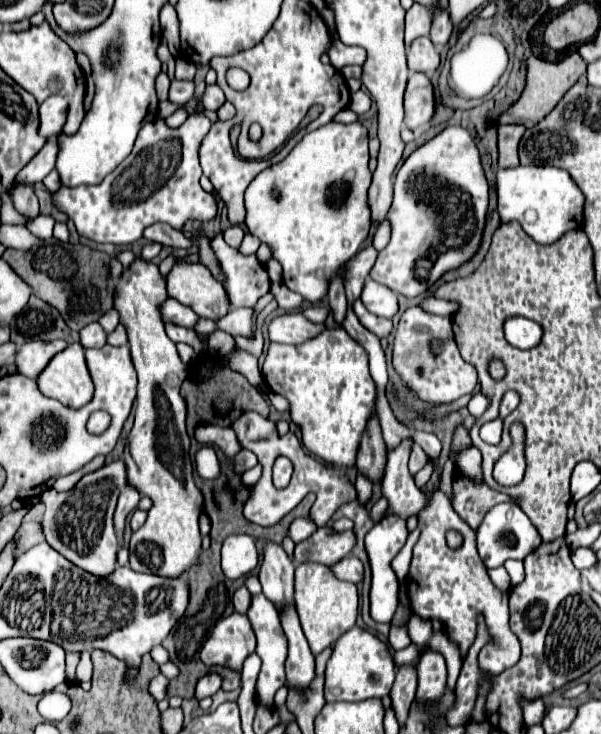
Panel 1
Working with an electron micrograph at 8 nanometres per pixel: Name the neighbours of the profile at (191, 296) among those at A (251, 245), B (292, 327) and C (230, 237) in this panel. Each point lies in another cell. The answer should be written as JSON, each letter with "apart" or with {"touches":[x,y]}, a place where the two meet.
{"A":"apart","B":"apart","C":"apart"}

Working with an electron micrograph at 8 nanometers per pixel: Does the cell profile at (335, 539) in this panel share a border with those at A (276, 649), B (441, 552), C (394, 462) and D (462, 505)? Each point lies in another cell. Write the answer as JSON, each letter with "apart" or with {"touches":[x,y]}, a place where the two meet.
{"A":"apart","B":"apart","C":"apart","D":"apart"}

